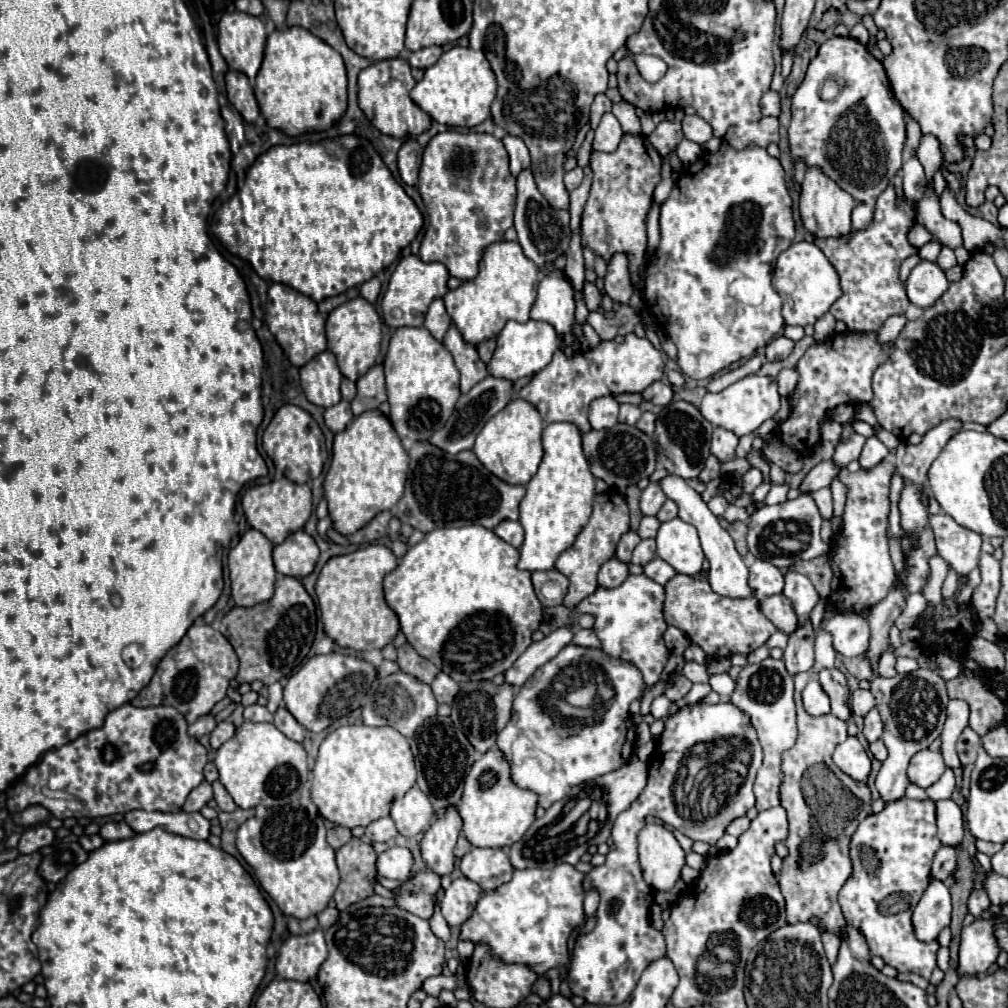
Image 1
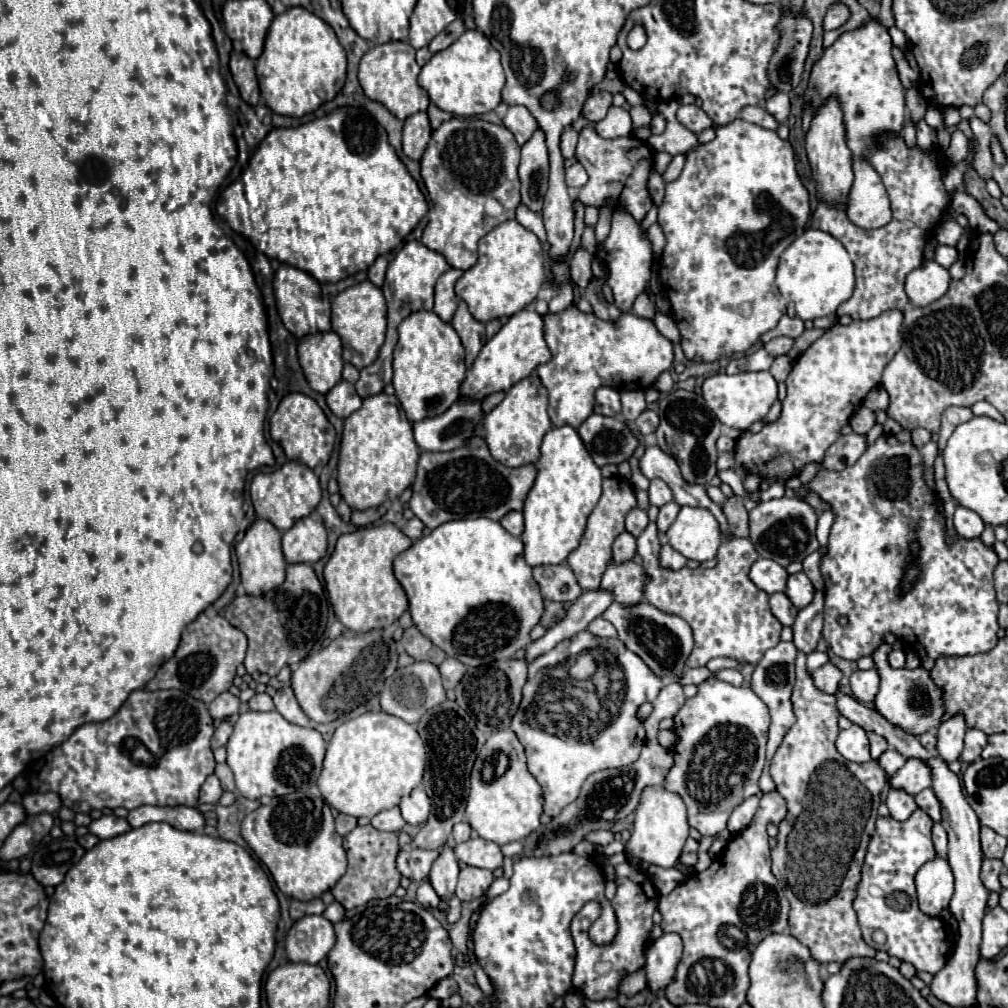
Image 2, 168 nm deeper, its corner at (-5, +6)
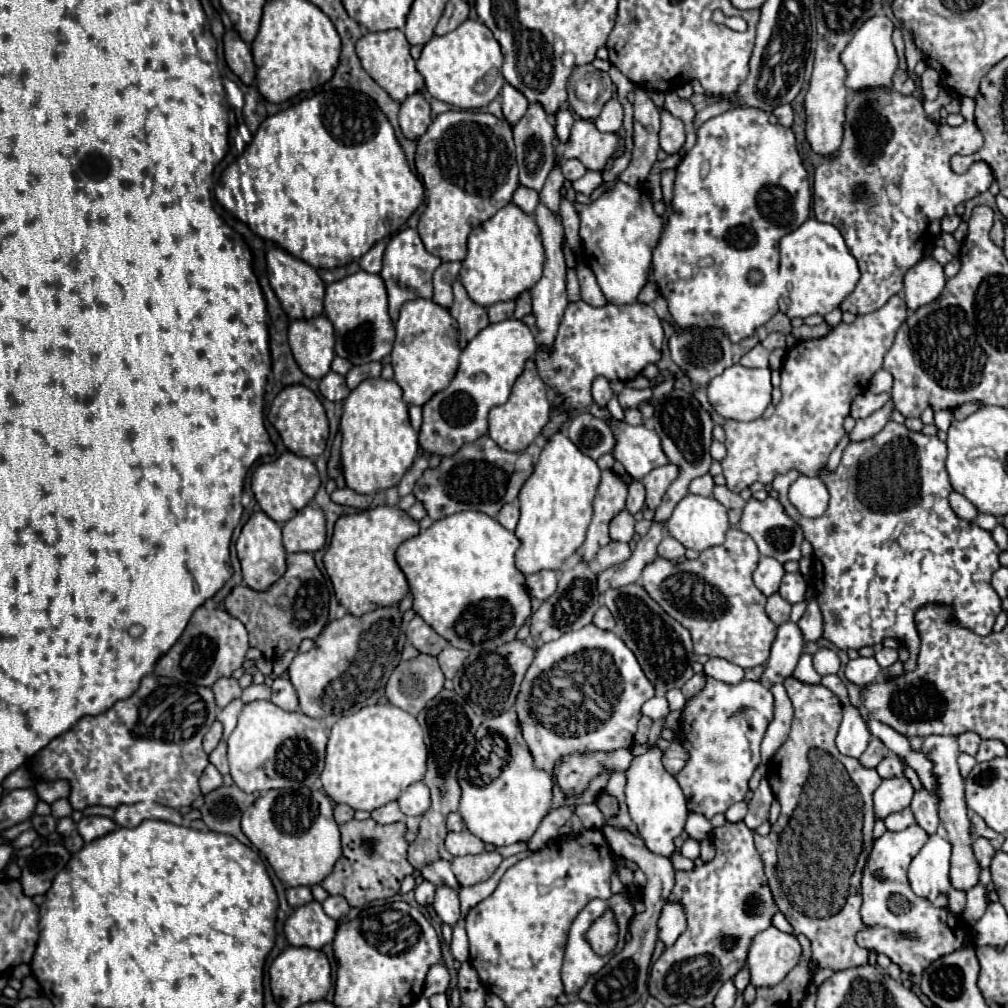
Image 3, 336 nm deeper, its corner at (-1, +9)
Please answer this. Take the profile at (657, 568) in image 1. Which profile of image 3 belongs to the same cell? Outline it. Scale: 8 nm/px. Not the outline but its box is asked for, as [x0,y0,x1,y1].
[657,533,685,561]

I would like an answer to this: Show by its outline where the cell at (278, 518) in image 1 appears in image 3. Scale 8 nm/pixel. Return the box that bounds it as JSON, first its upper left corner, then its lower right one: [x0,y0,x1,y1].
[251,451,319,523]

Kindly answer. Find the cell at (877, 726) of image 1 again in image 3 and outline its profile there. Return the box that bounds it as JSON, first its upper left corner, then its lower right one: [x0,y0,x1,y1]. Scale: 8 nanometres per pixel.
[857,737,889,769]

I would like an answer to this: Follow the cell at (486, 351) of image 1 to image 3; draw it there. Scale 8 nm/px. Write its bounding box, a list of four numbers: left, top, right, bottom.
[487,301,515,323]

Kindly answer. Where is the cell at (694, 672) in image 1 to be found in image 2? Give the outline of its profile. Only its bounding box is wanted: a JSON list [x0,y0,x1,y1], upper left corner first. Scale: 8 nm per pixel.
[643,538,781,668]

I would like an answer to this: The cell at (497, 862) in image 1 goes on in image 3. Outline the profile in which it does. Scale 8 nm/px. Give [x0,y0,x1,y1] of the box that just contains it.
[445,829,485,857]

